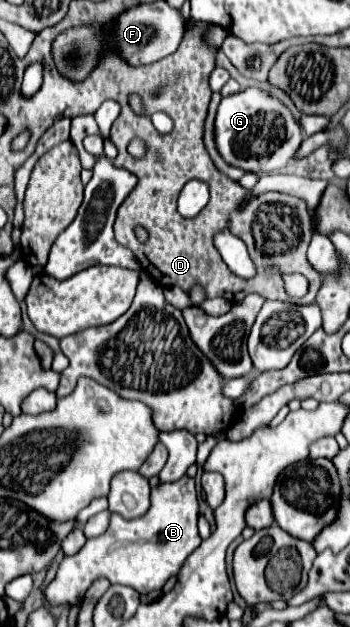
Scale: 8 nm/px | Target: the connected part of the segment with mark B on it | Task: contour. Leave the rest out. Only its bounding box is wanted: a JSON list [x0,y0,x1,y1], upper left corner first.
[45,476,201,606]

